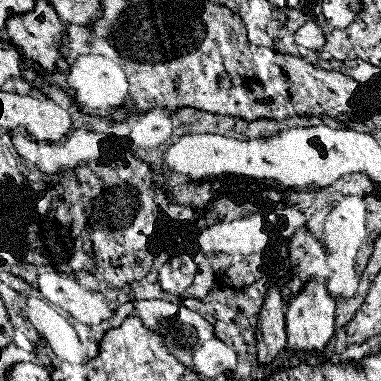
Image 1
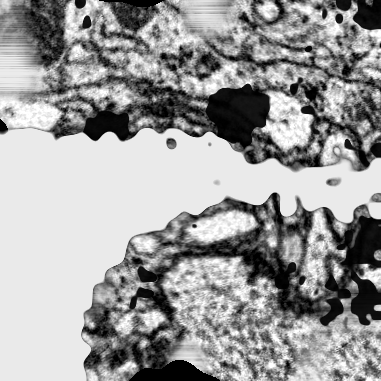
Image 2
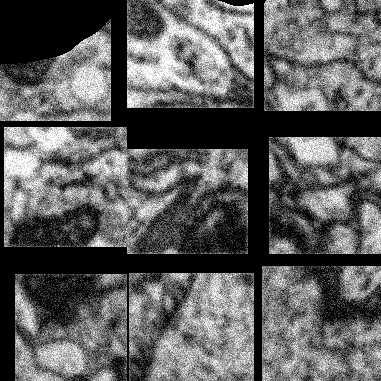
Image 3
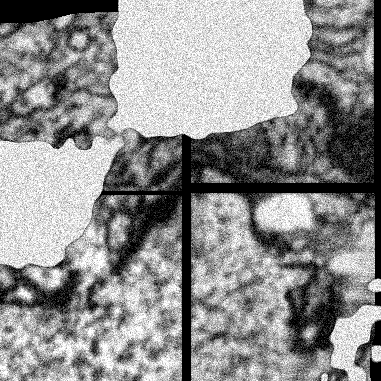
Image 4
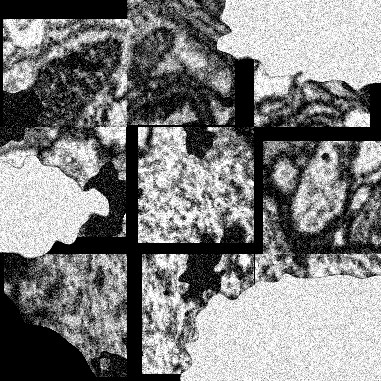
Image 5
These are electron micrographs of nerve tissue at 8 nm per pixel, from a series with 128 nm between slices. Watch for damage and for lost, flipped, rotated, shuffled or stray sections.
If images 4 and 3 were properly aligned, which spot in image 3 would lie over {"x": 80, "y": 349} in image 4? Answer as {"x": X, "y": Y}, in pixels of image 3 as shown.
{"x": 318, "y": 357}

